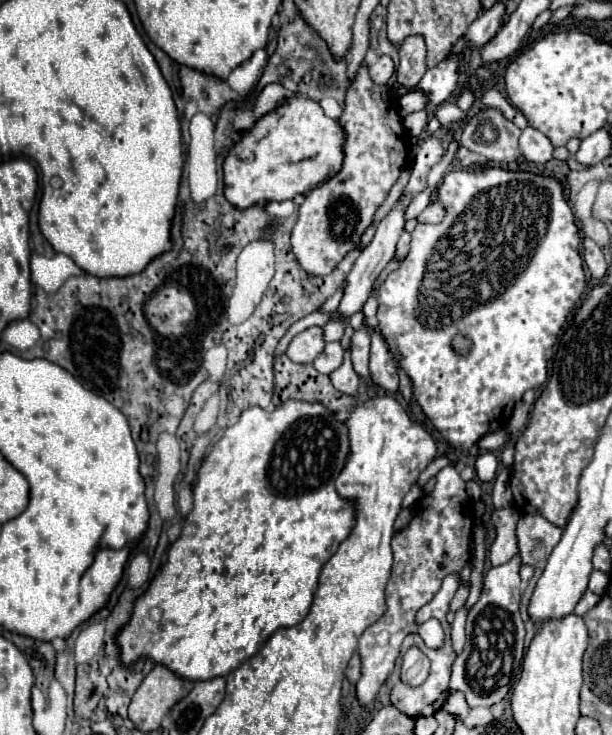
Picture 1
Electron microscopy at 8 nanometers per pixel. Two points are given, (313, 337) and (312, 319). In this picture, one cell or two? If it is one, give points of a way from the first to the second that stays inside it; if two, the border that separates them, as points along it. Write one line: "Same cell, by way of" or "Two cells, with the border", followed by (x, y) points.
Two cells, with the border (286, 353), (287, 347), (295, 335), (309, 327), (319, 326), (323, 328)

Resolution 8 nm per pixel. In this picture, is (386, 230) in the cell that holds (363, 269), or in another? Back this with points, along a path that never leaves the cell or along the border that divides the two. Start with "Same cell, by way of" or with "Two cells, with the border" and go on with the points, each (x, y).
Same cell, by way of (372, 250)

